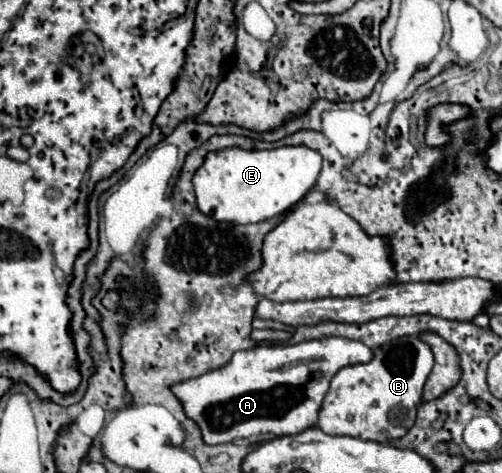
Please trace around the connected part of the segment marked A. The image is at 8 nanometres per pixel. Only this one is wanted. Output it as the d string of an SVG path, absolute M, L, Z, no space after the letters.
M322 337L322 339L302 341L296 345L258 345L254 349L234 353L232 361L216 371L208 371L200 377L172 385L172 391L184 405L186 415L200 425L204 441L208 445L230 443L234 439L246 439L252 435L268 435L268 433L278 437L296 435L318 421L320 405L330 389L332 377L348 365L368 363L372 355L374 355L372 349L368 349L364 343L346 337Z

